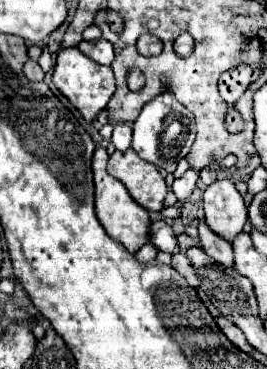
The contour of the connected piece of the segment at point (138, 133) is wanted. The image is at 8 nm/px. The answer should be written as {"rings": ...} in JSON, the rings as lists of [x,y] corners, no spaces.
{"rings":[[[161,93],[149,103],[145,103],[137,121],[133,123],[133,145],[131,147],[137,151],[141,159],[169,173],[173,173],[179,159],[183,159],[189,153],[193,141],[195,141],[195,119],[187,111],[187,107],[181,105],[171,93]]]}

